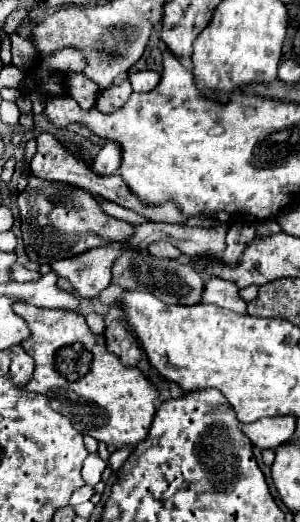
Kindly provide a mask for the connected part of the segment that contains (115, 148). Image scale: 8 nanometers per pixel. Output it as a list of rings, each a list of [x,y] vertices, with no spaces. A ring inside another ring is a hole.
[[[105,142],[101,152],[95,156],[91,168],[97,174],[117,174],[123,160],[123,148],[119,142]]]

